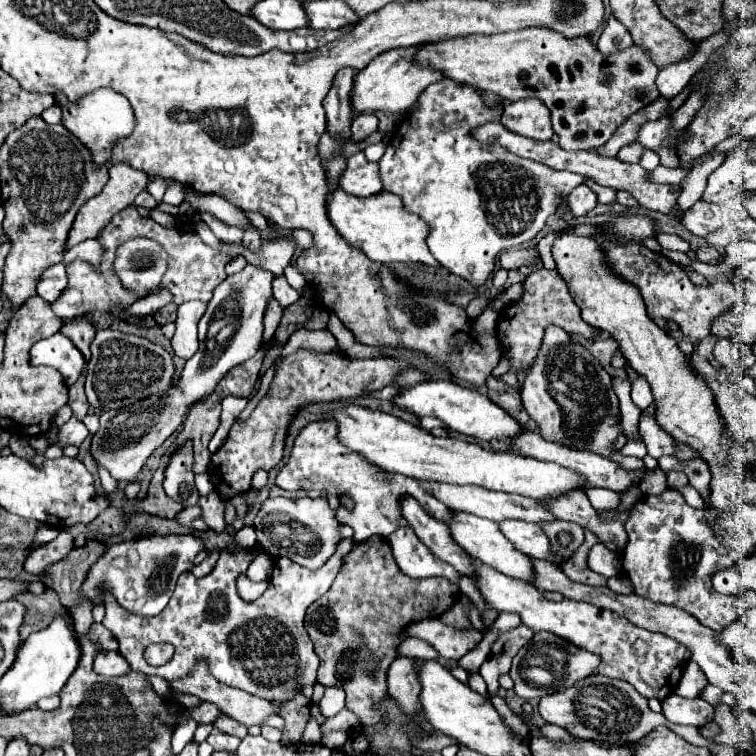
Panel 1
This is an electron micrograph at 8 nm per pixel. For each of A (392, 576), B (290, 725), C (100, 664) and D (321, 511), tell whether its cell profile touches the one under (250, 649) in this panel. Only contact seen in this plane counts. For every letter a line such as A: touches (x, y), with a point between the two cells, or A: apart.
A: touches (312, 603)
B: touches (289, 699)
C: touches (124, 659)
D: touches (303, 565)

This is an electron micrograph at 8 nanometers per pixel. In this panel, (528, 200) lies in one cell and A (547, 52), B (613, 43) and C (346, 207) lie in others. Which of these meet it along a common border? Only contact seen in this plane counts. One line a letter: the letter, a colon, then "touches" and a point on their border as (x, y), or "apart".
A: touches (465, 83)
B: apart
C: touches (419, 217)

